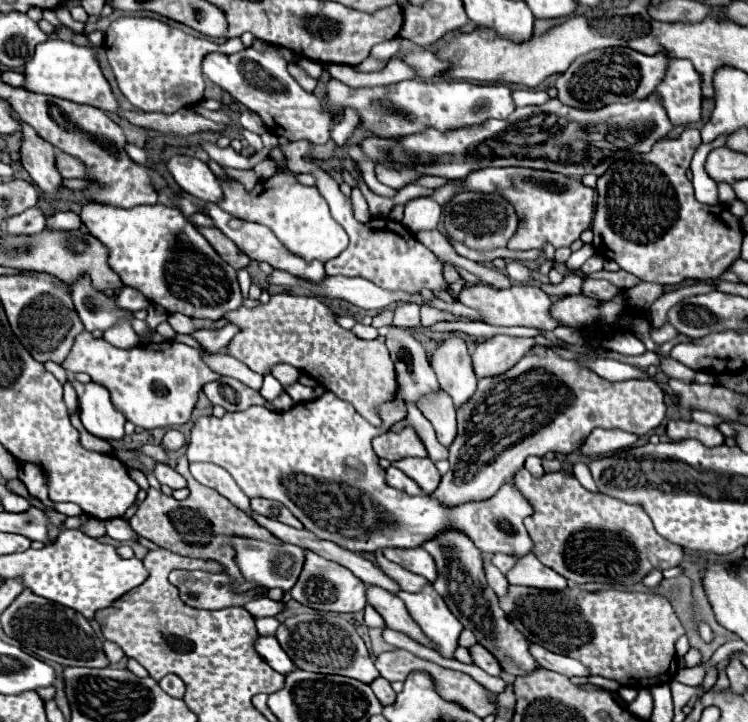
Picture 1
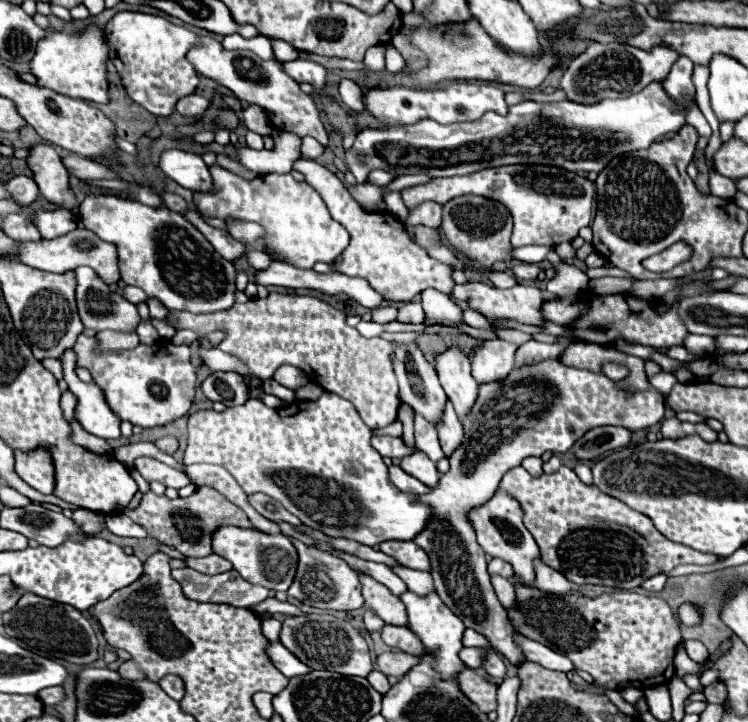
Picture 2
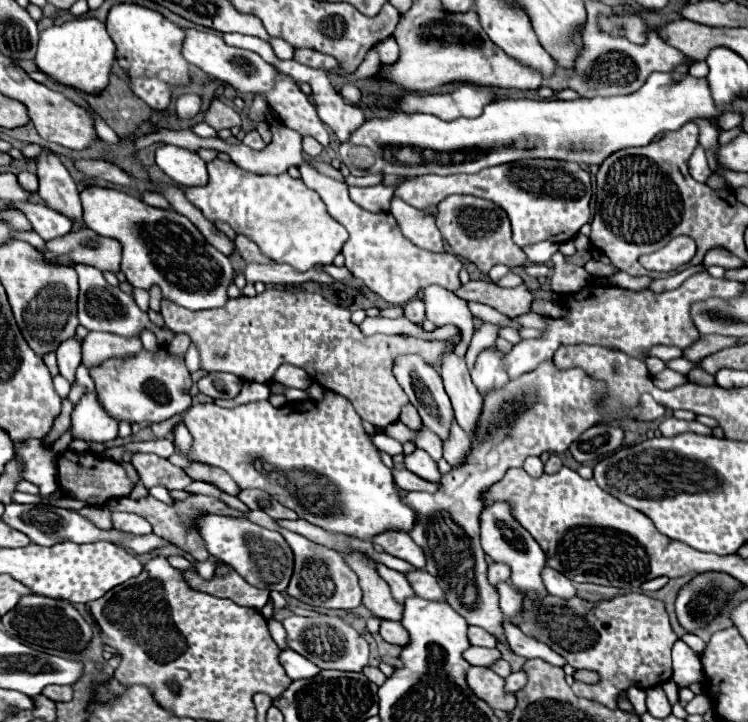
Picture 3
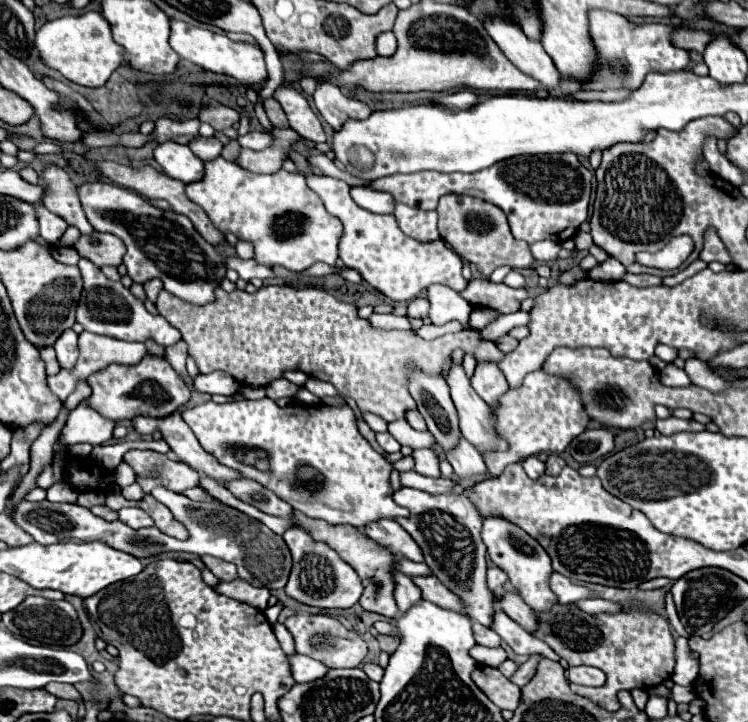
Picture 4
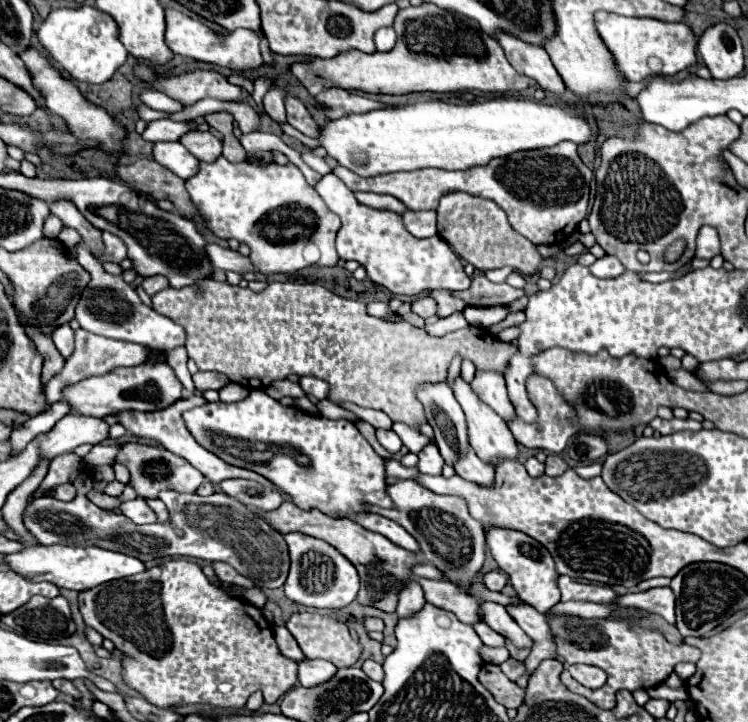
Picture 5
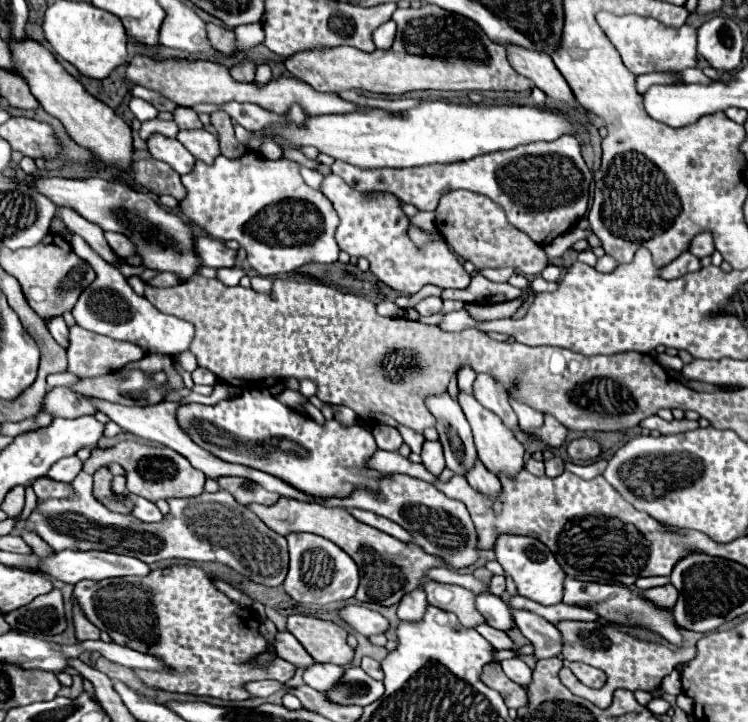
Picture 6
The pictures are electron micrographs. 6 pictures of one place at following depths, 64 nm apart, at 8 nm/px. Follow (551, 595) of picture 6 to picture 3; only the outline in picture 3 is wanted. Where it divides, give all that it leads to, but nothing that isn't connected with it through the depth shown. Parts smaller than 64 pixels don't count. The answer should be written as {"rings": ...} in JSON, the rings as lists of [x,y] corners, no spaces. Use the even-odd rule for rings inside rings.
{"rings":[[[504,502],[492,504],[480,514],[480,542],[484,552],[494,560],[510,566],[512,584],[524,592],[530,600],[542,600],[548,594],[542,582],[542,570],[546,568],[546,554],[540,550],[540,544],[510,516],[510,508]]]}

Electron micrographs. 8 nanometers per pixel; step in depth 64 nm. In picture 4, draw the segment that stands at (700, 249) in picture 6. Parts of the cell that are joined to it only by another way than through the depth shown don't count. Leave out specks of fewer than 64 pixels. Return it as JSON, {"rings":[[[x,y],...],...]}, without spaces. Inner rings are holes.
{"rings":[[[708,228],[708,232],[704,232],[704,248],[700,252],[700,258],[708,264],[714,262],[714,260],[718,260],[722,264],[732,262],[726,248],[724,248],[724,244],[722,244],[722,240],[716,236],[716,230],[712,230],[712,228]]]}

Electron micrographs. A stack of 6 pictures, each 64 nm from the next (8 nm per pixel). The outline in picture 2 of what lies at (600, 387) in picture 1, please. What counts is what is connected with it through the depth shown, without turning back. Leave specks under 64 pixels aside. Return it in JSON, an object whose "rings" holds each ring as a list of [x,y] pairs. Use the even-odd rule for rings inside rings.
{"rings":[[[558,360],[524,366],[510,372],[502,382],[484,384],[480,386],[472,412],[462,422],[466,442],[450,458],[448,474],[440,476],[432,492],[416,496],[418,502],[432,508],[432,520],[428,520],[424,532],[420,532],[414,542],[430,558],[436,594],[468,628],[482,632],[492,648],[514,664],[522,664],[524,654],[512,642],[514,628],[490,584],[484,550],[476,544],[476,532],[472,524],[468,524],[468,512],[488,502],[496,494],[502,476],[514,466],[520,466],[528,456],[542,456],[548,450],[566,452],[582,434],[596,426],[640,430],[664,418],[664,398],[654,388],[634,392],[630,398],[624,394],[626,392],[610,378],[568,368]]]}

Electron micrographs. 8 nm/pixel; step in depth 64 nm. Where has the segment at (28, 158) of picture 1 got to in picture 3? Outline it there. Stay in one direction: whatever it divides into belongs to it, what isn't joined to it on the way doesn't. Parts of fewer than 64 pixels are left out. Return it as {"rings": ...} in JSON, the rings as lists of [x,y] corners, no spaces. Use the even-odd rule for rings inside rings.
{"rings":[[[50,150],[38,156],[38,180],[40,180],[38,194],[46,202],[46,206],[64,214],[80,228],[86,228],[82,220],[78,188],[68,170],[64,168],[64,164],[60,162],[60,158]]]}

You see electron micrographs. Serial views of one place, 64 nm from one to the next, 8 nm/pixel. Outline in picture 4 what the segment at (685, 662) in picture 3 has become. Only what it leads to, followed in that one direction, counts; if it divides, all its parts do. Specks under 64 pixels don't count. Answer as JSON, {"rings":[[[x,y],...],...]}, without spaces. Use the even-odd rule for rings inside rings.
{"rings":[[[680,636],[676,640],[676,648],[678,648],[678,660],[676,660],[676,668],[672,674],[672,680],[680,686],[690,686],[696,676],[698,676],[698,660],[690,658],[690,648],[688,648],[688,640],[684,636]]]}

